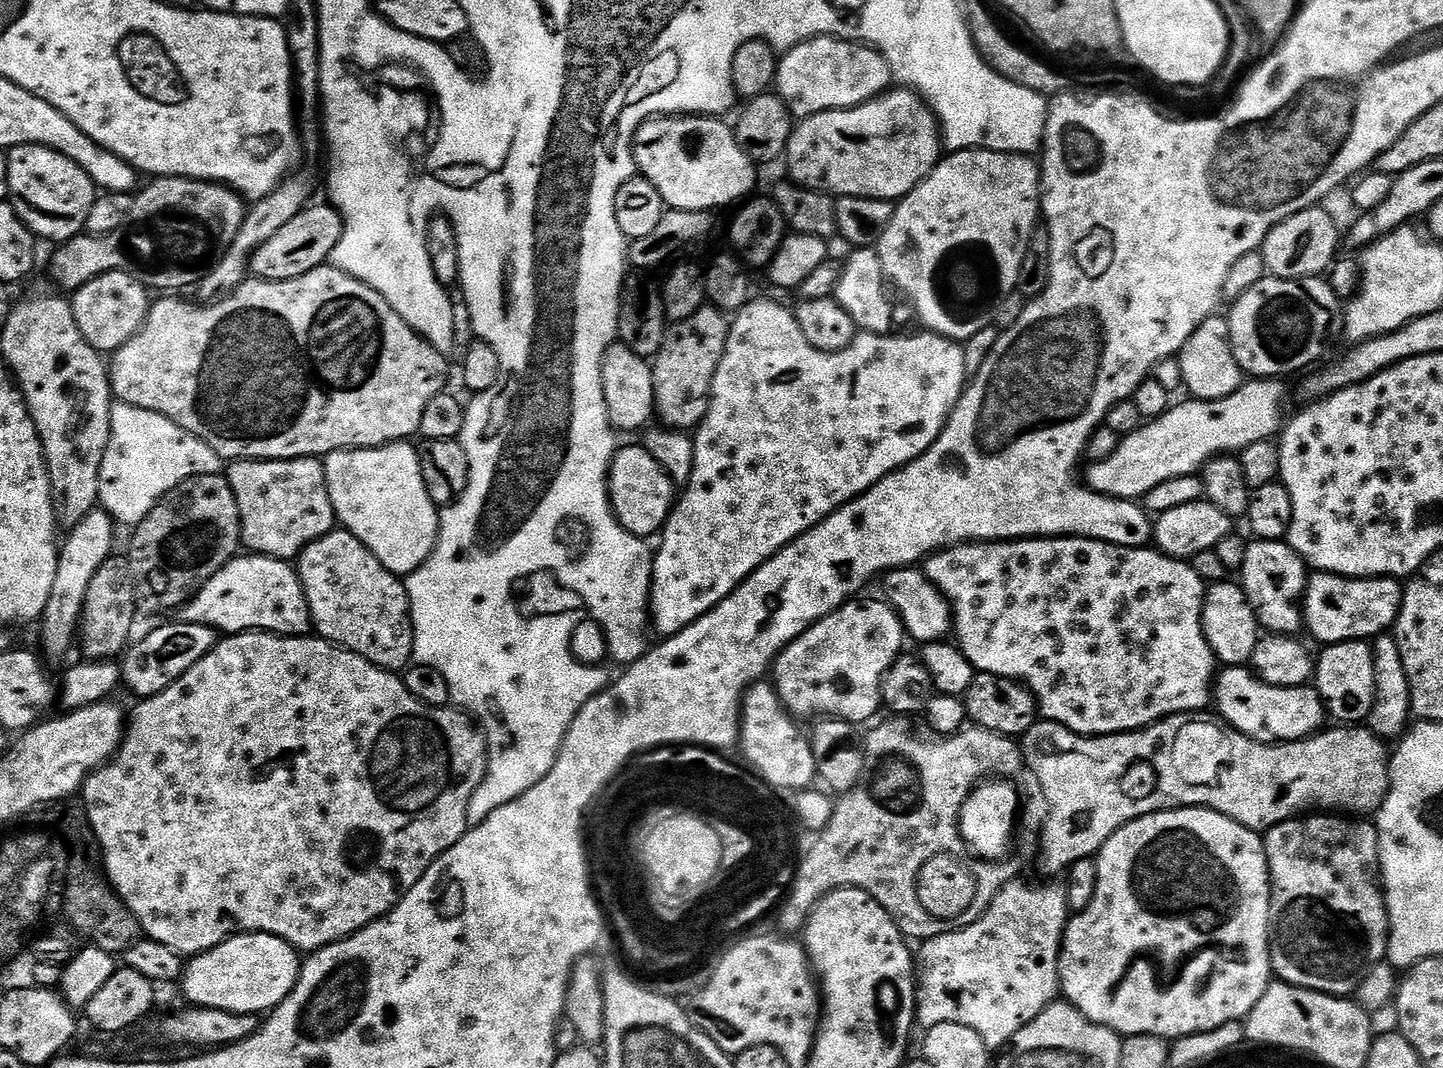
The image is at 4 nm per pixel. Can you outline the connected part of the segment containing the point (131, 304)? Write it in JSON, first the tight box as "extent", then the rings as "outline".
{"extent":[70,272,150,354],"outline":[[[107,272],[96,276],[86,286],[71,293],[70,303],[74,322],[82,330],[82,338],[94,351],[101,354],[117,352],[144,324],[150,307],[149,289],[138,283],[133,276],[125,272]]]}

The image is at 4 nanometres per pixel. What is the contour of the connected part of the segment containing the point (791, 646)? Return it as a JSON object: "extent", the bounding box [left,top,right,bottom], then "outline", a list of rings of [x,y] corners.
{"extent":[770,598,906,726],"outline":[[[853,598],[839,608],[838,611],[832,612],[826,618],[822,618],[817,622],[813,628],[807,628],[798,639],[787,644],[776,657],[774,667],[771,669],[770,676],[776,686],[776,693],[784,708],[797,721],[805,722],[804,720],[812,720],[811,722],[819,721],[821,718],[831,718],[833,720],[847,720],[848,723],[857,726],[863,726],[872,715],[875,714],[879,708],[882,708],[882,689],[884,687],[884,675],[890,670],[890,666],[894,666],[894,662],[902,654],[900,648],[906,641],[906,633],[904,624],[900,621],[900,616],[894,611],[891,604],[885,602],[883,599],[864,600],[865,598]]]}

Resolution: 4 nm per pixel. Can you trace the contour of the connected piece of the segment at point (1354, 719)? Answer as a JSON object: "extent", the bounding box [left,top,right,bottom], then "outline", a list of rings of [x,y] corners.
{"extent":[1314,640,1376,726],"outline":[[[1347,640],[1341,644],[1330,644],[1323,649],[1324,653],[1321,656],[1318,656],[1318,659],[1314,664],[1314,687],[1317,692],[1320,693],[1320,697],[1324,700],[1324,707],[1326,709],[1327,715],[1332,716],[1336,719],[1336,722],[1339,722],[1344,726],[1356,726],[1361,722],[1367,721],[1370,710],[1374,706],[1374,698],[1376,697],[1376,683],[1374,682],[1374,658],[1372,657],[1372,644],[1362,641],[1362,640]]]}

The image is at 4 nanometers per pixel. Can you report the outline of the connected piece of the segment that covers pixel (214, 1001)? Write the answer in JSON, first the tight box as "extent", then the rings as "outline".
{"extent":[182,932,302,1014],"outline":[[[250,932],[232,936],[228,940],[223,940],[218,946],[214,946],[209,952],[201,952],[200,955],[191,957],[185,963],[182,977],[184,996],[188,999],[189,1005],[197,1008],[264,1014],[277,1008],[294,990],[301,967],[302,960],[297,949],[287,944],[282,938],[265,932]]]}

